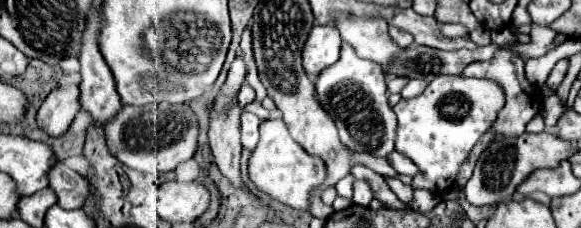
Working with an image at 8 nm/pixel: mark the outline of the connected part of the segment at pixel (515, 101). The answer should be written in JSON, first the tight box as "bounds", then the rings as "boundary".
{"bounds":[463,57,541,137],"boundary":[[[505,57],[505,59],[491,59],[491,61],[477,61],[477,63],[471,63],[467,65],[467,69],[463,71],[465,77],[477,77],[477,79],[489,79],[489,81],[495,81],[497,85],[503,87],[505,91],[505,107],[499,111],[497,115],[497,121],[493,123],[493,127],[497,129],[497,133],[503,133],[503,135],[511,135],[511,137],[519,137],[525,133],[525,125],[541,111],[541,91],[531,85],[527,79],[525,79],[525,73],[523,73],[523,59],[521,57]]]}

